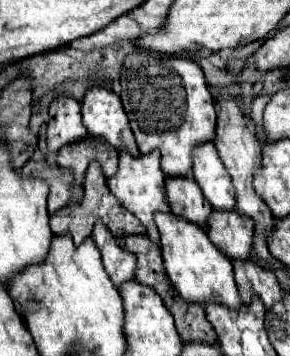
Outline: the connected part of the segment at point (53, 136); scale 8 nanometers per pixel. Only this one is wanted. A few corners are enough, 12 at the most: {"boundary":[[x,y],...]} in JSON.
{"boundary":[[74,98],[50,104],[48,154],[88,136]]}

